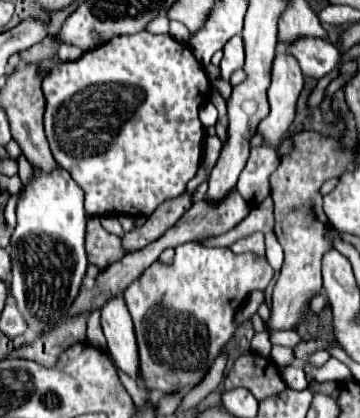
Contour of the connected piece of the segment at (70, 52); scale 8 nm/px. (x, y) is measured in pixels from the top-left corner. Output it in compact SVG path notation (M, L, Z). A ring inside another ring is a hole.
M63 43L58 49L58 56L60 61L74 61L80 58L82 55L83 51L75 45Z

